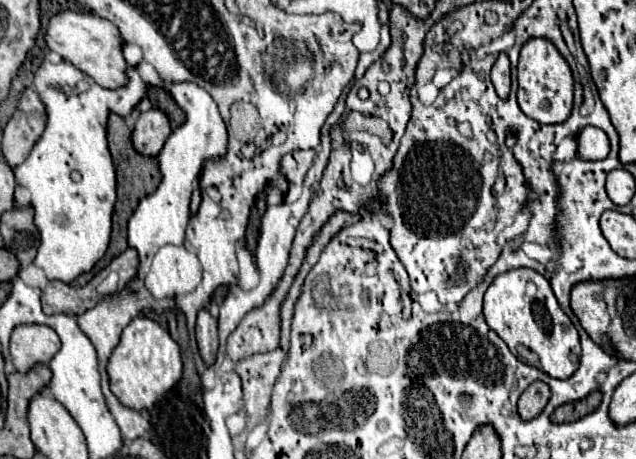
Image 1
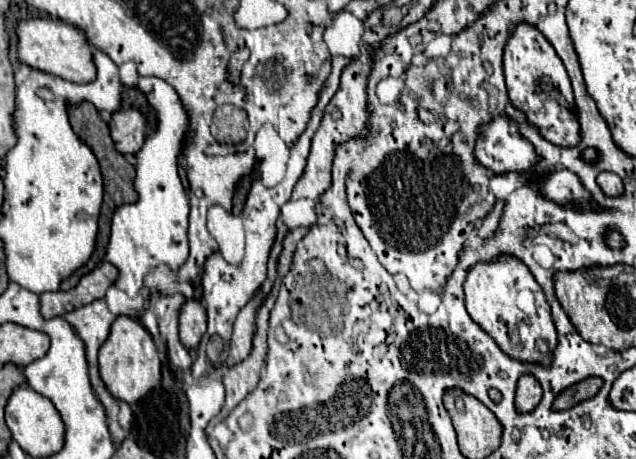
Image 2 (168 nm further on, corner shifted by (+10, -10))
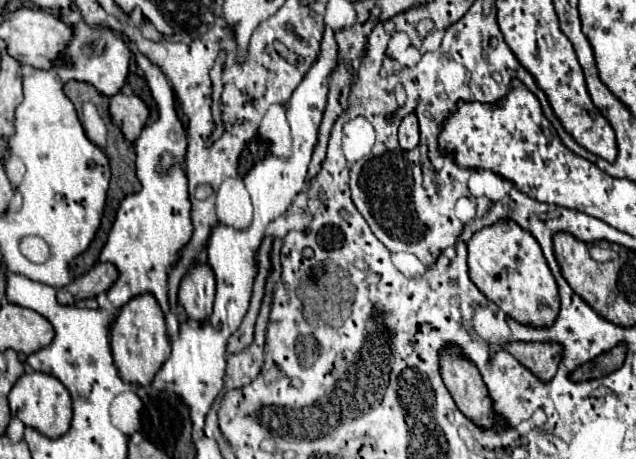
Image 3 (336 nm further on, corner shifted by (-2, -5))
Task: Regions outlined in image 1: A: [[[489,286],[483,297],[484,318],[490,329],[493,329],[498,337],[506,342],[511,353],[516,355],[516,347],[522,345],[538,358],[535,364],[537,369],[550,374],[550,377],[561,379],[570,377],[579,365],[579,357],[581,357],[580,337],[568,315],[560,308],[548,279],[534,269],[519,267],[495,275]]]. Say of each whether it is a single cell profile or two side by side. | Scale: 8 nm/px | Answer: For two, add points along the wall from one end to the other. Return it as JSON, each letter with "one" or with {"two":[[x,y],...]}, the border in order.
{"A":"one"}

